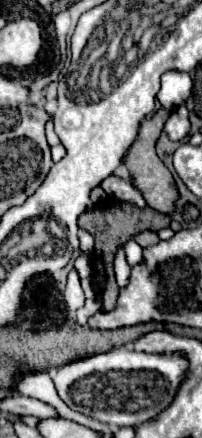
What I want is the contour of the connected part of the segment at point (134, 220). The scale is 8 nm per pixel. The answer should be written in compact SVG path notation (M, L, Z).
M108 198L106 204L100 204L92 210L86 210L80 218L78 218L80 228L86 228L94 238L96 238L96 246L92 250L92 268L94 268L94 288L98 298L102 300L102 310L112 310L116 306L120 288L116 284L114 278L114 256L116 250L120 246L124 246L130 238L134 238L138 232L142 232L142 224L140 224L140 208L128 202L120 202L114 198Z

